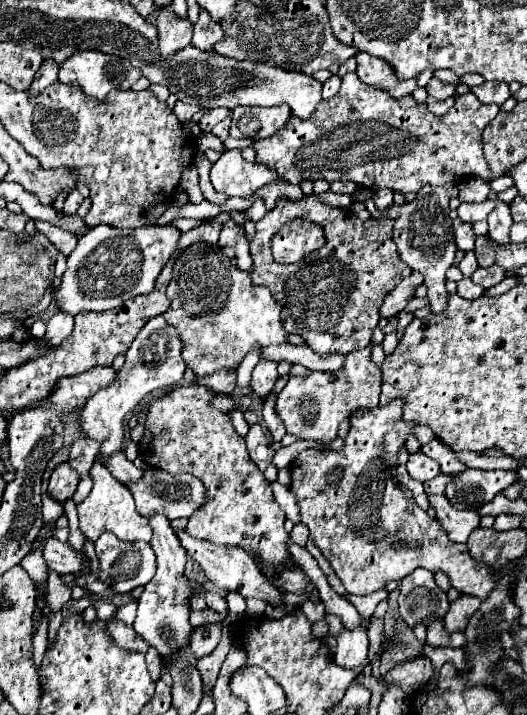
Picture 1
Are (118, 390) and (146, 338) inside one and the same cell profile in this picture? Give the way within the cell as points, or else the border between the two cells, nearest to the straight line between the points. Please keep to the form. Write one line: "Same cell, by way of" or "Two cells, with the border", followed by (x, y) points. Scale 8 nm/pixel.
Same cell, by way of (120, 390)

